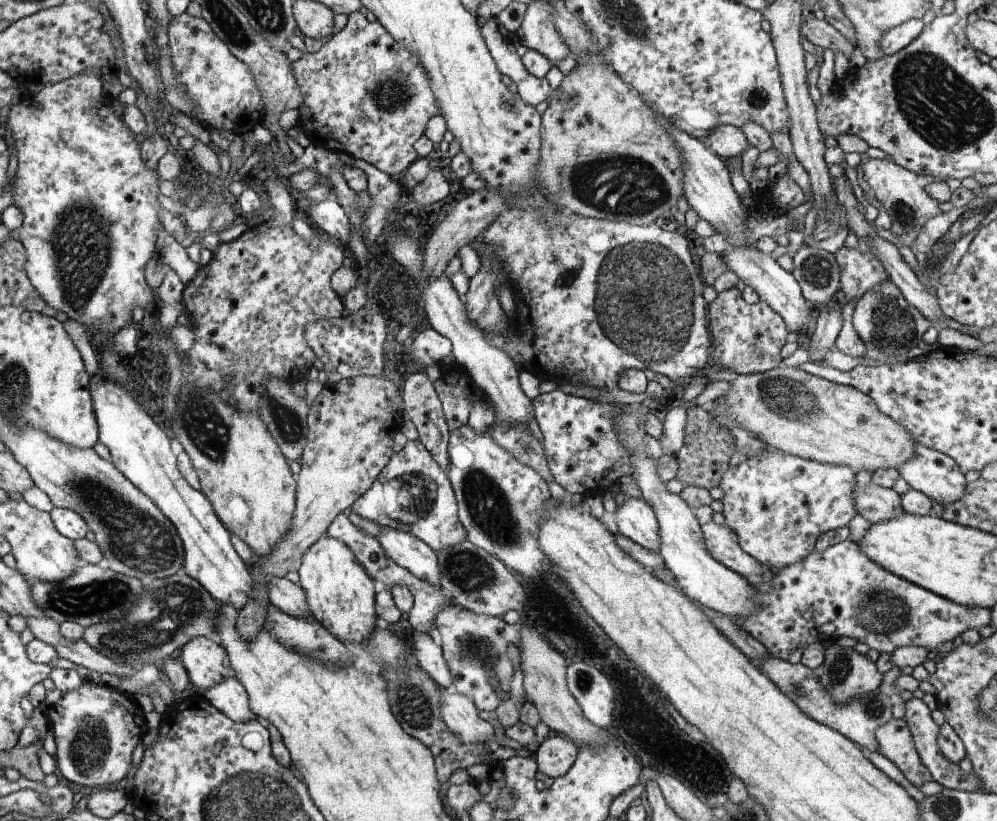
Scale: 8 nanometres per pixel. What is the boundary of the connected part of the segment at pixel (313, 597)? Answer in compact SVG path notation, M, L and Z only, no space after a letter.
M324 536L309 548L298 571L300 586L307 594L308 608L314 619L337 639L362 644L376 628L377 598L374 582L364 572L346 543Z

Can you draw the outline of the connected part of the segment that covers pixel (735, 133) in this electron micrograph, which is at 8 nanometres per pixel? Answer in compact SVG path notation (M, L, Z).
M734 125L717 126L704 141L710 150L727 159L741 156L750 147L745 131Z

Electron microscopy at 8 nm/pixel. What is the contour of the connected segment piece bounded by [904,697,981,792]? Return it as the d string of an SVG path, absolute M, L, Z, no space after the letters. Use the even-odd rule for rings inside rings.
M913 697L910 698L910 700L906 700L904 706L904 720L907 723L908 730L911 731L915 749L918 751L924 766L926 766L933 776L933 780L942 784L946 789L956 789L968 792L979 790L981 780L973 772L964 774L957 764L950 762L950 760L942 754L937 743L940 727L936 725L936 722L932 719L932 716L930 715L931 710L924 704L924 701Z

